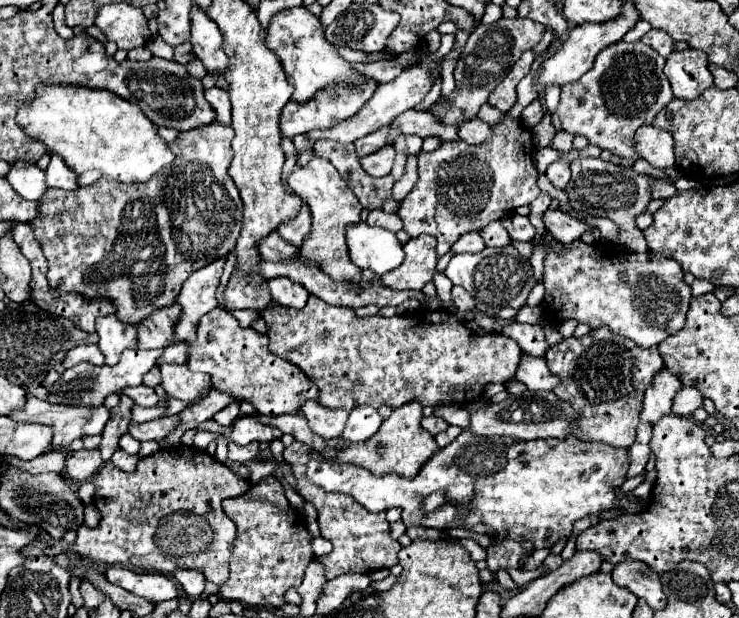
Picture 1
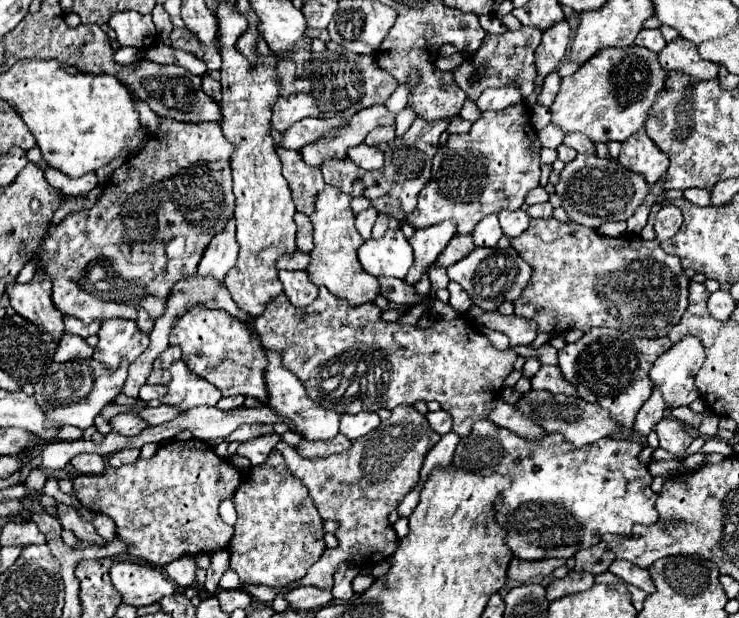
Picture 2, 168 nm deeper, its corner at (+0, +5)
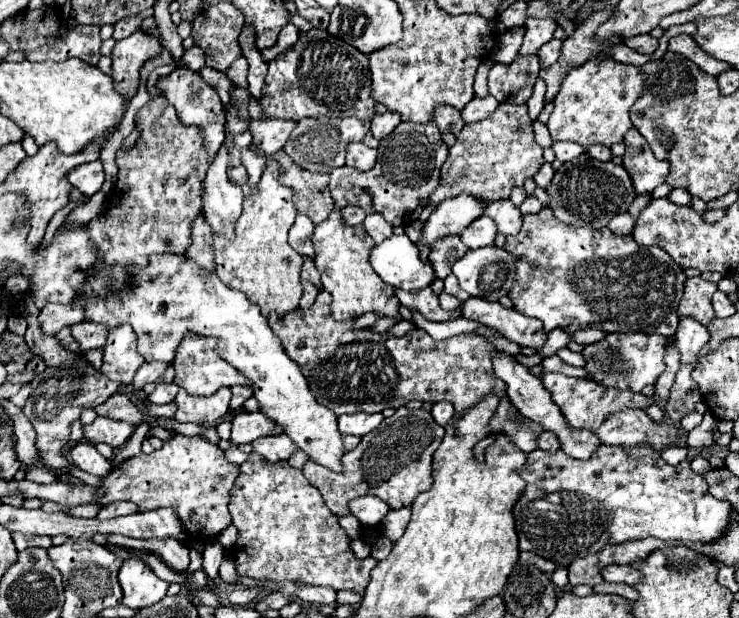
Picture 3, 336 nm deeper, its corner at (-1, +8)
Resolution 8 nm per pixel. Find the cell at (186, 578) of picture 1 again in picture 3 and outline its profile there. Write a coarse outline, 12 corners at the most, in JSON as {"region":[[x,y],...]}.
{"region":[[108,535],[108,543],[154,551],[170,569],[186,571],[190,549],[174,537],[130,539]]}

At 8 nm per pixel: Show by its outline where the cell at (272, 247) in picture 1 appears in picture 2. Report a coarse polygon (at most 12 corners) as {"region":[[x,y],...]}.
{"region":[[299,248],[281,256],[277,268],[305,270],[309,254]]}

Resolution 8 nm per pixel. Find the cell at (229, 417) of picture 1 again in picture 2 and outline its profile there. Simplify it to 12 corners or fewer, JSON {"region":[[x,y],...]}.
{"region":[[229,396],[217,402],[219,410],[241,408],[245,396]]}

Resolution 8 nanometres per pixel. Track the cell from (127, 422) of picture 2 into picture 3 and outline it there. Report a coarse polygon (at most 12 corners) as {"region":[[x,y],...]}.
{"region":[[96,417],[82,425],[90,445],[106,443],[118,449],[134,425]]}

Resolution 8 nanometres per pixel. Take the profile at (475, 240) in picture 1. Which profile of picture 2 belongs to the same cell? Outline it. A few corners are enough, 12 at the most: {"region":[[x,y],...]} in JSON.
{"region":[[457,234],[439,254],[435,264],[447,268],[465,258],[473,236]]}

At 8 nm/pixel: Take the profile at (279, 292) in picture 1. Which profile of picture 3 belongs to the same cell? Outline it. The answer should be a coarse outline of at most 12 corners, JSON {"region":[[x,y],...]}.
{"region":[[302,281],[304,293],[300,309],[310,309],[316,301],[318,289]]}

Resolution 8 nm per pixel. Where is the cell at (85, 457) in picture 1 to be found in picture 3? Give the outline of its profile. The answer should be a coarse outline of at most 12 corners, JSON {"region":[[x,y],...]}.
{"region":[[78,443],[72,461],[92,475],[106,475],[112,463],[96,447]]}

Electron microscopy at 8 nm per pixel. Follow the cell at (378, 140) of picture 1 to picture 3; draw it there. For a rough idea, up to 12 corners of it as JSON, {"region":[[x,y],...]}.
{"region":[[386,111],[374,115],[370,131],[384,139],[402,119],[398,113]]}

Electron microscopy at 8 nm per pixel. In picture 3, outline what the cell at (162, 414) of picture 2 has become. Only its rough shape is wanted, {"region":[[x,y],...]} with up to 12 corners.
{"region":[[122,393],[94,411],[102,417],[138,425],[142,411]]}

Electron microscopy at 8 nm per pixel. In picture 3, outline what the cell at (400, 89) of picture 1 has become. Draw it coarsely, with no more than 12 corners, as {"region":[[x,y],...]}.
{"region":[[250,121],[250,149],[280,151],[294,121]]}

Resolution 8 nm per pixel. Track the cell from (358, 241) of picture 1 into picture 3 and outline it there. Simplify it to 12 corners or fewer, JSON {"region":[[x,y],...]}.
{"region":[[406,235],[376,245],[370,263],[388,285],[404,291],[438,279]]}

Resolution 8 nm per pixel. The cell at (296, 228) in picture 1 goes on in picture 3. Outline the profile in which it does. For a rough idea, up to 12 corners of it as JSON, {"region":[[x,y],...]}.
{"region":[[298,215],[290,227],[290,245],[314,259],[314,223]]}

